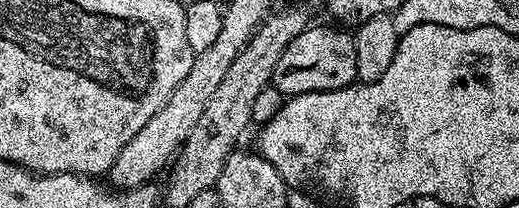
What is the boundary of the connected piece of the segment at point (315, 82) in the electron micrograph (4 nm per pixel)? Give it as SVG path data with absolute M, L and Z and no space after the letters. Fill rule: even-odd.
M312 24L285 51L281 51L281 59L277 59L277 67L273 67L271 84L277 87L277 91L283 93L284 98L296 97L302 93L328 93L330 89L344 89L357 78L357 51L355 50L355 38L350 32L342 28L330 29L327 25Z

